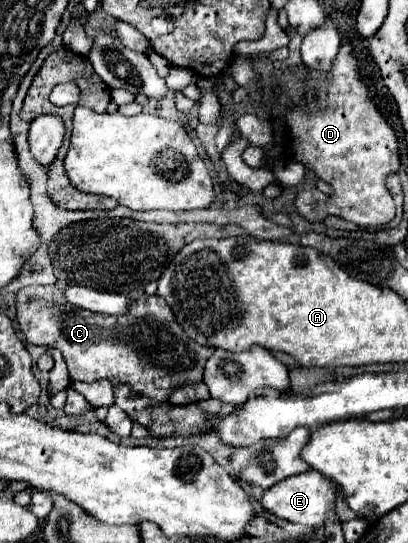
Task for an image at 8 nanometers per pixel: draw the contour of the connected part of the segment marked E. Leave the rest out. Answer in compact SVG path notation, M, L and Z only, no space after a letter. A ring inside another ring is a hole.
M316 470L302 472L298 476L290 476L282 480L282 484L274 484L274 488L264 490L260 504L266 512L284 518L294 524L304 524L304 526L314 526L326 518L326 512L334 506L334 484L322 476Z

